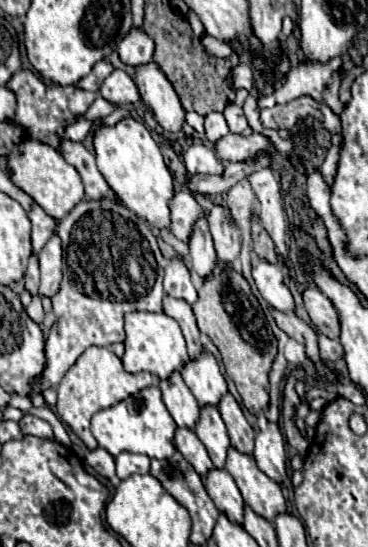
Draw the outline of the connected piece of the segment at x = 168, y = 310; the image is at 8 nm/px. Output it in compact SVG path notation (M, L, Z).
M169 294L163 296L163 312L167 316L173 316L181 330L183 330L183 336L185 336L185 342L187 342L187 352L191 358L195 358L199 352L201 352L201 342L199 342L199 328L197 328L197 322L195 322L195 316L193 316L193 310L187 302L183 302L181 298L171 298Z

